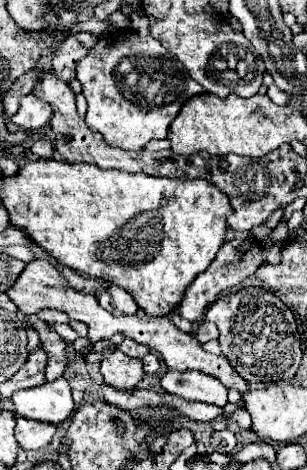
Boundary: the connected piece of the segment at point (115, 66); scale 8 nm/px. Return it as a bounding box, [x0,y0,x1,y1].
[76,30,206,150]

